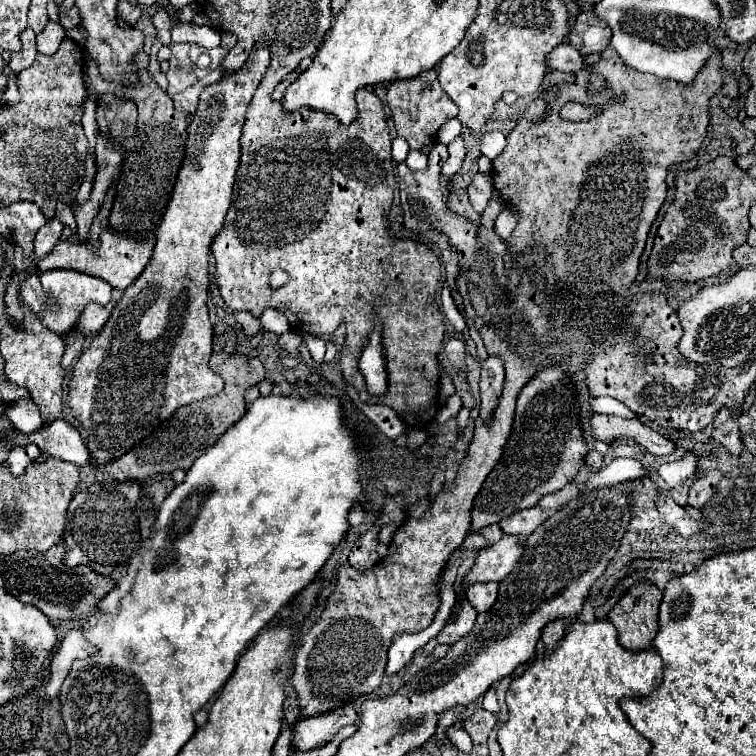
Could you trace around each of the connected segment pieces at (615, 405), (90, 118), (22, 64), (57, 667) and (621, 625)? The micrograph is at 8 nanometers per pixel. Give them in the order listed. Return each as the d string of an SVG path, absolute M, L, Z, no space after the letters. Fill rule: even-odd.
M591 398L589 408L594 413L612 414L622 418L638 417L625 404L621 404L619 400L613 400L613 398Z
M87 98L85 106L83 106L83 128L85 128L85 136L89 140L89 150L91 150L93 158L95 158L95 140L97 140L97 134L99 134L99 126L97 126L97 120L95 120L95 110L97 110L95 100Z
M27 28L23 34L21 34L21 42L23 42L23 48L17 52L17 54L11 54L11 70L15 74L19 74L21 70L29 68L29 64L35 60L37 56L37 48L35 48L35 32L31 28Z
M71 630L65 640L61 642L61 646L55 650L53 660L51 660L51 674L47 680L47 696L55 698L61 690L61 684L65 680L65 676L71 670L71 664L79 658L89 658L97 652L97 648L85 640L83 630Z
M637 584L633 586L627 596L623 596L617 606L609 612L609 622L617 628L617 640L619 644L625 648L625 650L631 650L631 652L641 652L641 650L647 650L653 646L653 638L657 636L659 632L659 624L657 624L657 616L659 616L659 604L661 604L661 590L655 588L653 584Z

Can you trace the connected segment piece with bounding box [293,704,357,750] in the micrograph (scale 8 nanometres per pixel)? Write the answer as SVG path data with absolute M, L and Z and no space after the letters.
M345 704L337 710L303 718L293 728L295 750L313 750L327 744L343 726L355 724L357 712L351 704Z

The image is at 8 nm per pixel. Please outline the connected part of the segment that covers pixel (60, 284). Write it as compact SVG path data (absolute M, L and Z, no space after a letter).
M57 268L57 270L49 270L49 272L43 272L39 276L45 292L53 298L57 298L57 306L45 306L43 314L41 314L41 322L53 330L55 334L65 334L73 328L73 324L77 322L77 318L81 316L83 308L89 304L89 302L99 302L101 306L105 306L111 298L111 286L101 280L101 278L95 278L95 276L89 276L89 274L83 274L83 272L77 272L77 270L67 270L67 268Z

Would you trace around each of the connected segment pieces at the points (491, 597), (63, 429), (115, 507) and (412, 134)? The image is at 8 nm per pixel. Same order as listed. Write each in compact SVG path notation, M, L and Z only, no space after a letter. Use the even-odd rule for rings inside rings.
M473 584L467 588L467 600L477 612L487 612L495 604L497 596L497 584Z
M55 420L47 428L41 428L29 436L19 438L19 442L23 446L33 442L39 448L43 448L45 452L53 454L55 458L69 460L77 466L91 464L91 458L89 458L89 452L87 452L87 446L85 446L81 432L65 420Z
M117 480L93 482L75 492L67 510L65 540L63 540L67 552L63 556L63 562L71 568L79 564L91 564L93 570L105 576L109 576L117 566L129 564L141 548L139 524L137 516L133 516L139 492L141 488L137 482L117 482Z
M437 70L423 72L411 80L391 82L387 88L387 104L391 108L391 118L397 126L397 136L405 138L411 150L421 150L425 144L435 144L437 130L441 128L441 124L457 116L455 104L443 92L437 80Z

